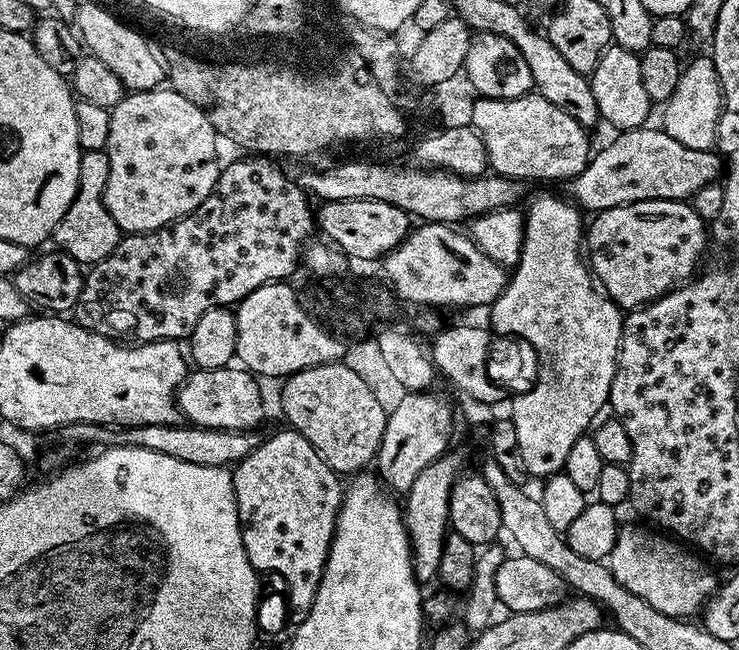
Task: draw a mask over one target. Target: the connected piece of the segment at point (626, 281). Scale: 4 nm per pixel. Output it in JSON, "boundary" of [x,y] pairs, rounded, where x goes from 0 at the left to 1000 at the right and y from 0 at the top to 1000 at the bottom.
{"boundary":[[[876,308],[874,311],[853,311],[847,317],[831,317],[825,323],[815,323],[800,334],[801,346],[794,346],[793,355],[788,363],[788,388],[793,395],[794,411],[804,426],[805,435],[811,438],[819,455],[829,462],[840,475],[854,477],[865,474],[867,468],[876,468],[878,462],[888,462],[893,455],[900,455],[912,443],[938,429],[943,423],[947,403],[947,392],[953,388],[953,380],[961,375],[961,357],[953,340],[935,317],[935,312],[924,308]]]}

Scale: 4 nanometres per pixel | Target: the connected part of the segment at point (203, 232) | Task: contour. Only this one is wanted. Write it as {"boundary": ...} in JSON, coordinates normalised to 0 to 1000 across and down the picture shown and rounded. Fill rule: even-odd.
{"boundary":[[[350,237],[337,242],[337,246],[319,246],[304,258],[302,254],[276,309],[250,326],[231,348],[211,357],[169,362],[142,400],[123,408],[103,460],[101,497],[153,520],[244,526],[258,514],[268,489],[287,474],[287,462],[314,471],[330,457],[330,443],[344,448],[353,437],[390,428],[401,405],[405,400],[407,405],[409,383],[418,374],[422,351],[425,357],[425,323],[419,320],[410,288],[398,283],[372,252],[372,245]]]}

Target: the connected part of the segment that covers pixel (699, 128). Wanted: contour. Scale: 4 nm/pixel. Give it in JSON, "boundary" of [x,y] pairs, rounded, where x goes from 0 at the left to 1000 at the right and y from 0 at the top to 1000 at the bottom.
{"boundary":[[[953,83],[924,100],[912,145],[897,162],[897,200],[907,206],[907,212],[917,212],[917,218],[939,231],[959,231],[969,222],[969,202],[974,192],[974,169],[978,165],[978,145],[973,120],[969,118],[966,95],[962,85]]]}

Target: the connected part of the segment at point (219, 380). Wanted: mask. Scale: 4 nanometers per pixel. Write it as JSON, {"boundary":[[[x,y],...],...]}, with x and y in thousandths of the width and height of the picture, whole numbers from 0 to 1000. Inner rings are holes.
{"boundary":[[[329,563],[261,571],[241,598],[248,645],[267,658],[292,658],[296,665],[346,662],[357,640],[357,609],[350,589]]]}

